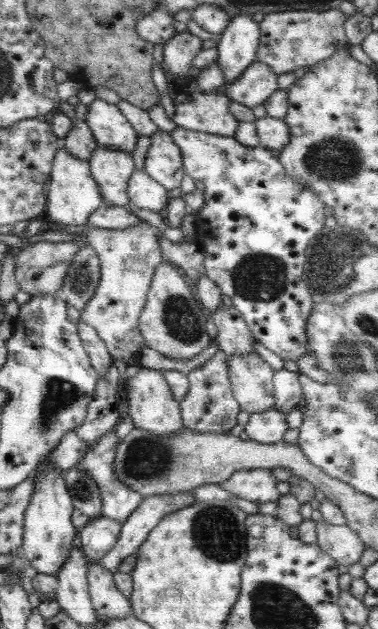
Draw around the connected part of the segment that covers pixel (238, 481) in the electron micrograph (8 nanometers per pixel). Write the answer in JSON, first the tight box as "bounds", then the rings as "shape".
{"bounds":[221,469,279,505],"shape":[[[250,469],[232,473],[229,479],[221,484],[221,487],[236,497],[255,501],[259,505],[276,502],[279,499],[277,482],[278,479],[270,470]]]}

